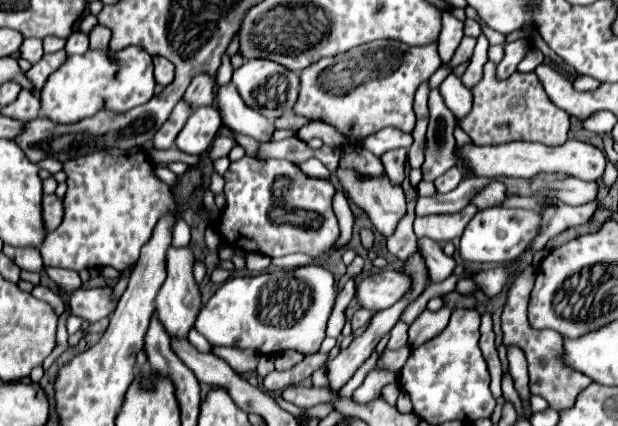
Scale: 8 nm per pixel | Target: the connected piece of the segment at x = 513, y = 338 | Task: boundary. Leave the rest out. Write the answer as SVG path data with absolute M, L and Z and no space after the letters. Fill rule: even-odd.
M528 266L508 288L508 298L502 310L502 344L508 346L518 346L526 360L528 360L528 372L530 372L530 392L532 394L540 394L550 408L554 410L564 410L570 408L576 400L576 396L592 384L592 380L588 380L588 376L574 372L566 366L560 364L558 356L562 354L562 336L554 330L534 330L528 324L526 318L526 308L528 308L528 298L534 286L534 278L536 278L536 268ZM560 352L560 354L558 354Z

